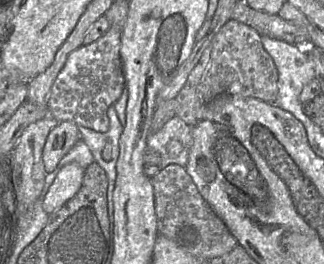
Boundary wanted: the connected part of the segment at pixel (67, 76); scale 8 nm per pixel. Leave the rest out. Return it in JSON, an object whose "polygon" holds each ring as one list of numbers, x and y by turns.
{"polygon":[[110,27,100,39,70,53,51,87,47,102,48,115,58,122,71,121,98,132,108,130,107,109,114,106,125,88,120,57,122,31,119,27]]}

